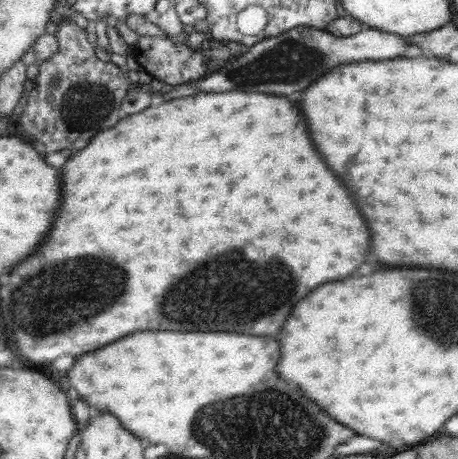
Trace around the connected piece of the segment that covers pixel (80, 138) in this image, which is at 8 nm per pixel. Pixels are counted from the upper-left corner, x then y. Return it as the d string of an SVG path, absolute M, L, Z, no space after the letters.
M64 18L64 20L57 27L59 29L55 34L59 39L59 51L51 59L43 60L39 66L39 75L32 81L34 87L27 93L23 112L19 116L26 134L44 145L45 155L63 149L85 149L95 135L115 127L121 119L123 101L134 87L121 67L105 62L97 56L96 46L87 41L87 33L83 33L83 29L77 27L72 19Z

